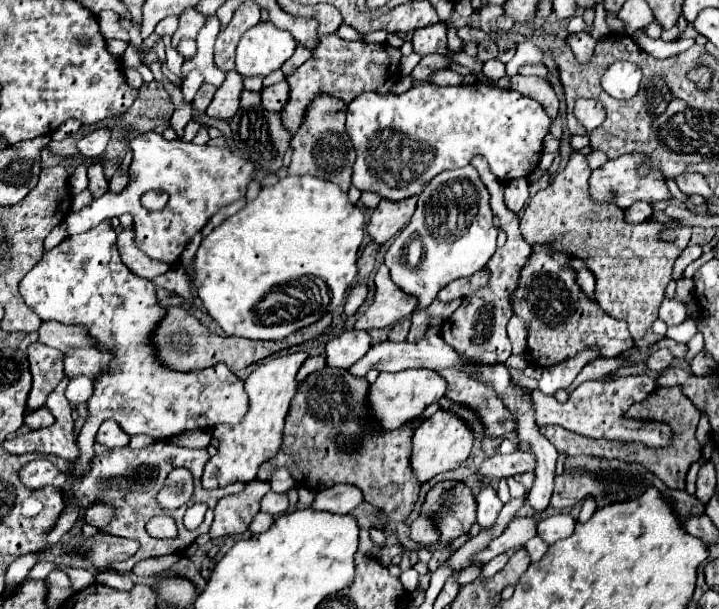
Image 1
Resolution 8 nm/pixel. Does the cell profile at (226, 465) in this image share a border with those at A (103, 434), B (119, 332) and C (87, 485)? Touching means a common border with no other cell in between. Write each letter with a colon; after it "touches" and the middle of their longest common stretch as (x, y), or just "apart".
A: apart
B: touches (243, 415)
C: touches (216, 487)

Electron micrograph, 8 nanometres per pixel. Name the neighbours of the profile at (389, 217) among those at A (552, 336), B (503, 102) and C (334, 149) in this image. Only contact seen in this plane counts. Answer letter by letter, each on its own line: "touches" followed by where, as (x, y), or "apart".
A: apart
B: touches (401, 199)
C: apart

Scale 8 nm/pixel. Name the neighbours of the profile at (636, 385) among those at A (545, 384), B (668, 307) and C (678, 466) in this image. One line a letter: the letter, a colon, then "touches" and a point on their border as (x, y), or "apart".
A: touches (545, 394)
B: apart
C: touches (627, 416)

